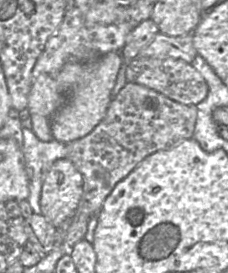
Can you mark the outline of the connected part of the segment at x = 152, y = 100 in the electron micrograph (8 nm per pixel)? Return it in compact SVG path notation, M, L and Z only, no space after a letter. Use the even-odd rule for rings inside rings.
M127 82L109 104L104 119L83 138L71 141L66 146L66 159L70 160L83 178L83 193L72 217L56 227L55 245L61 246L72 221L85 215L92 217L99 213L108 195L118 182L130 174L147 156L172 148L184 140L193 139L198 110L194 104L182 104L143 85Z

